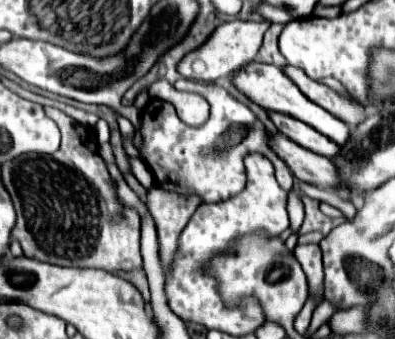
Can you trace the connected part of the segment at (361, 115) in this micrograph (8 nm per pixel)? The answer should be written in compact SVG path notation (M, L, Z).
M285 67L285 75L301 89L301 93L305 97L309 97L313 103L321 105L323 109L327 109L337 119L341 119L341 121L345 121L349 125L357 125L357 123L365 121L367 113L365 113L365 109L357 101L353 101L349 97L343 97L337 91L333 91L331 87L321 85L321 83L309 79L297 67Z

